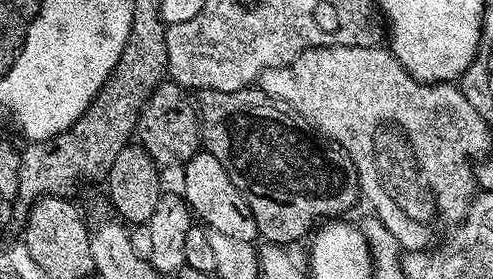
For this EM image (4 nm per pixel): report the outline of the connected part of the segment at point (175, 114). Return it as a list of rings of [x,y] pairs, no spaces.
[[[163,81],[148,97],[146,107],[138,115],[137,138],[144,144],[146,152],[154,158],[159,168],[166,169],[166,166],[181,168],[200,150],[202,143],[200,116],[196,110],[195,100],[191,96],[189,99],[186,95],[189,94],[180,84]]]

